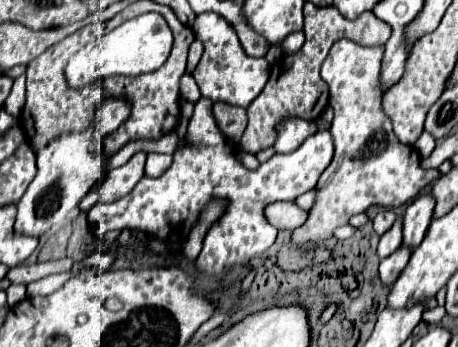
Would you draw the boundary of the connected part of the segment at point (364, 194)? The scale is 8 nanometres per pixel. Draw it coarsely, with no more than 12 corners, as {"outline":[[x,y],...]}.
{"outline":[[333,44],[334,159],[292,241],[324,243],[436,177],[382,111],[384,45]]}

